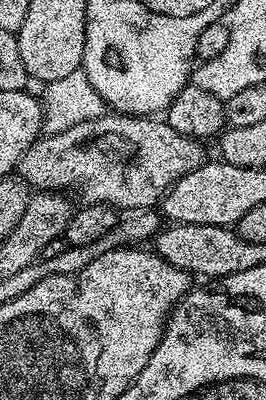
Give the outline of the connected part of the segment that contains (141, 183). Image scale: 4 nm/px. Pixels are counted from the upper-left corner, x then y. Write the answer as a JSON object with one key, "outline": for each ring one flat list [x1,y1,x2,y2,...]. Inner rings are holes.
{"outline":[[104,113,101,117,93,117,93,121,81,121,81,125,73,125,73,129,65,129,65,133,43,135,36,139,35,144,21,157,17,171,21,178,36,192,57,191,60,193,72,193,71,191,76,191,83,198,82,202,84,204,100,203,101,205,109,205,116,208,123,213,138,213,144,209,154,208,177,180,185,177,187,173,193,173,193,169,197,169,201,164,208,162,209,155,207,155,207,151,203,147,206,146,200,140,193,139,189,135,177,133,177,129,173,129,162,118,125,115,122,113]]}

